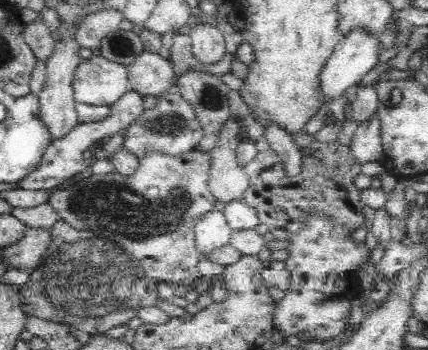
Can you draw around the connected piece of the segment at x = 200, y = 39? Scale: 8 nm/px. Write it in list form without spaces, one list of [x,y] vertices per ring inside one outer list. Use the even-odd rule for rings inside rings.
[[[192,23],[190,29],[192,51],[205,63],[215,63],[226,54],[225,39],[214,24]]]

